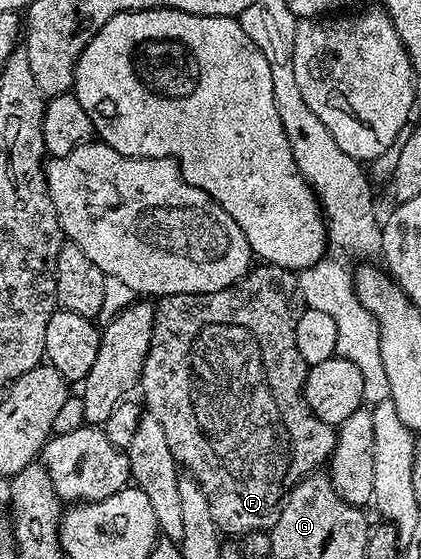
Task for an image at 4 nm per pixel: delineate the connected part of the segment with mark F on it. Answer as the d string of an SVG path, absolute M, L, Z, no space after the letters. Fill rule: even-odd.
M257 264L245 277L219 292L167 294L156 303L155 309L157 315L155 316L151 348L147 354L147 360L143 364L139 383L139 394L145 397L144 405L147 407L148 413L153 414L155 420L159 420L159 425L163 428L163 433L167 435L167 444L171 448L178 467L185 469L186 466L189 469L186 471L203 488L203 492L211 504L211 516L218 531L224 532L226 535L229 533L248 536L272 530L274 524L279 520L279 512L282 502L285 501L285 495L302 478L307 478L318 468L324 467L333 457L333 450L337 444L337 430L316 418L305 399L305 377L309 374L310 366L303 360L303 356L299 356L299 348L295 344L295 328L299 324L299 316L303 309L297 274L287 268Z

